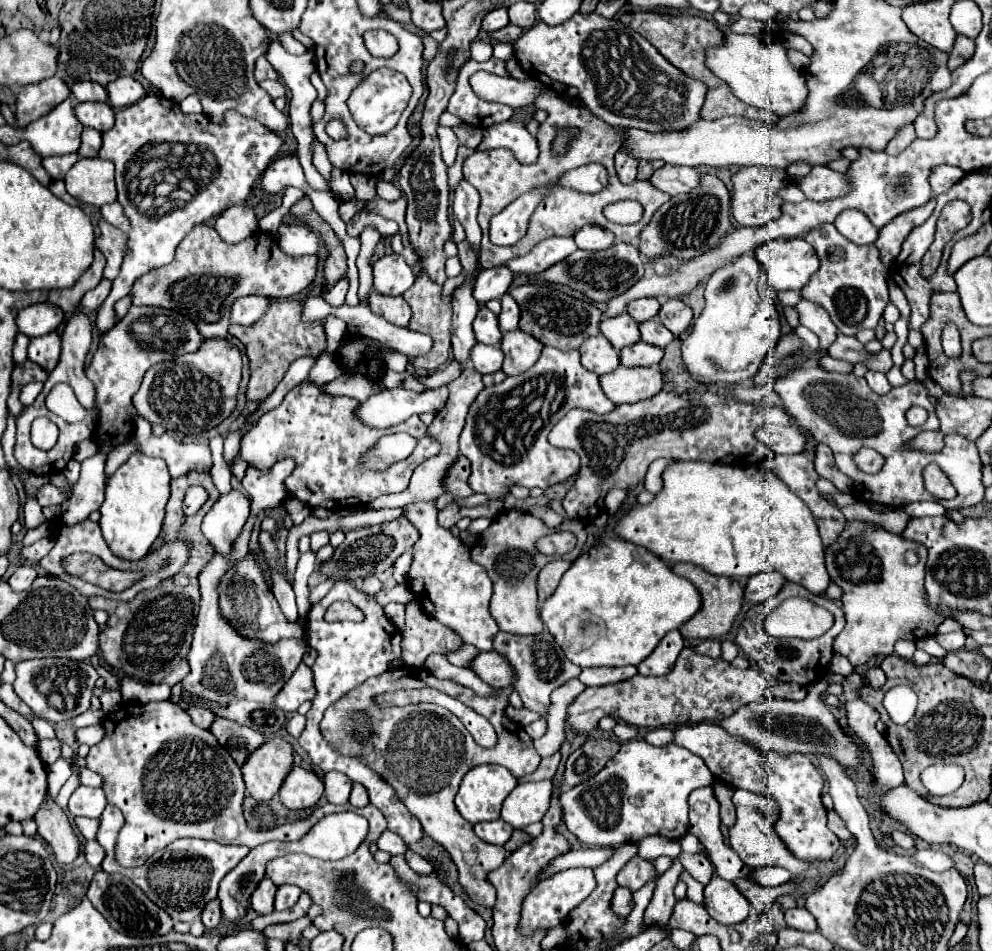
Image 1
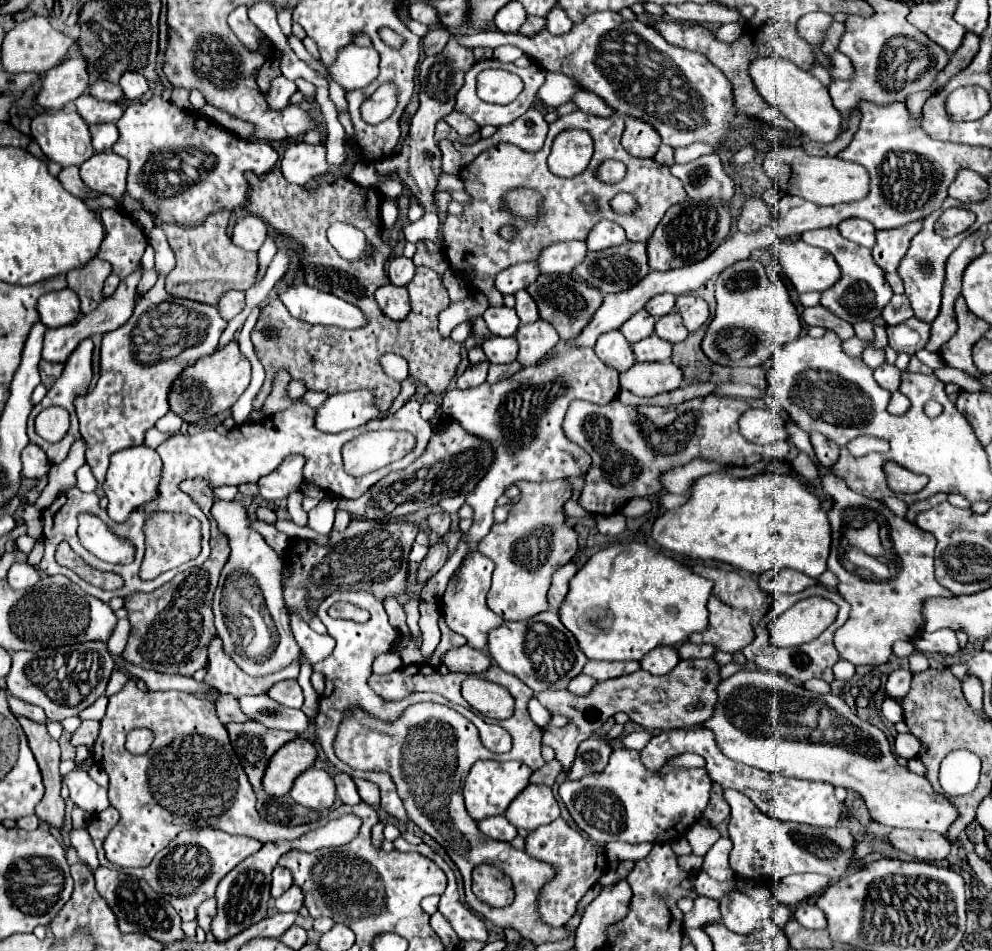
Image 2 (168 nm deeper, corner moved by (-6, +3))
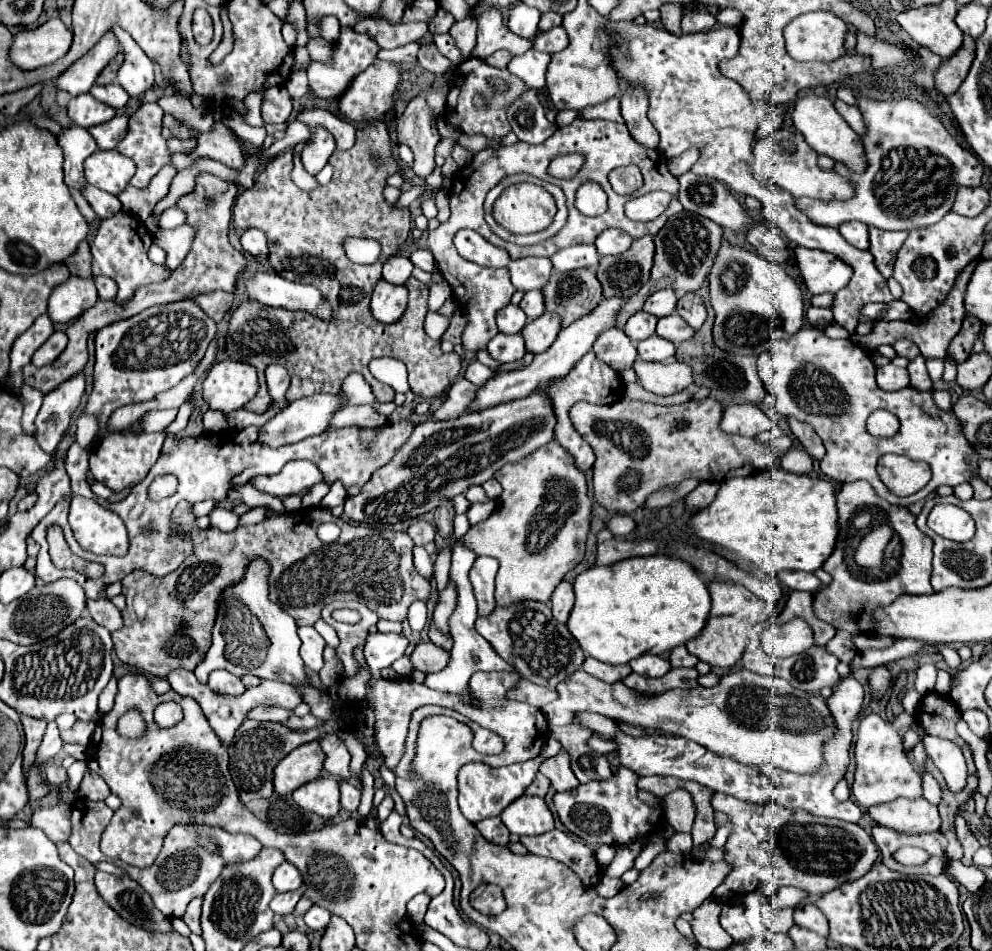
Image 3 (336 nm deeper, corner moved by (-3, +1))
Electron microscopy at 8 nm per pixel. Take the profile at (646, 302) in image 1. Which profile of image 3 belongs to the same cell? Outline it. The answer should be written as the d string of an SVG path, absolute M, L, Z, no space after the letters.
M661 290L661 292L655 292L651 294L647 300L645 300L645 306L643 310L661 318L661 316L669 316L675 312L675 306L677 306L677 298L673 294L673 290Z

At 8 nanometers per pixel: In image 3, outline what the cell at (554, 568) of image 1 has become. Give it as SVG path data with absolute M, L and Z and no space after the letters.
M561 580L557 584L557 588L553 590L553 594L551 594L551 612L553 612L555 620L559 620L563 624L567 622L571 606L573 606L573 600L575 600L575 594L573 594L571 582Z

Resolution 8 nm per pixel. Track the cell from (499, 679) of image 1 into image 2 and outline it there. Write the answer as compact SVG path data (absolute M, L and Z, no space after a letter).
M468 644L448 650L442 656L442 664L448 666L450 672L466 672L466 674L482 674L490 668L490 656L486 652L480 652L476 648L470 648Z

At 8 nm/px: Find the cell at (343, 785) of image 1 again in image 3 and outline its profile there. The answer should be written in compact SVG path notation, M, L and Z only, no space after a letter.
M343 780L339 784L341 788L341 806L347 810L347 812L355 812L359 808L359 800L361 800L361 790L357 786L353 786L351 782Z

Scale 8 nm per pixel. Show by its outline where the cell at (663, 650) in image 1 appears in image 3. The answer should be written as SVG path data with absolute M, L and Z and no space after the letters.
M643 654L635 660L631 660L629 666L633 668L633 672L643 674L643 676L651 676L651 678L665 676L671 670L669 660L665 660L663 656L655 656L655 654Z

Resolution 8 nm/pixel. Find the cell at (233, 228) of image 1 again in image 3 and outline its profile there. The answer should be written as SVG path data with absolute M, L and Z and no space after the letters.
M249 228L243 232L241 236L241 246L247 254L251 256L267 256L269 250L267 250L267 238L261 230L257 228Z

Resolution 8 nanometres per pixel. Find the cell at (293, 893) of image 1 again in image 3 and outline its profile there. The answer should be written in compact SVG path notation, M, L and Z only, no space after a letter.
M295 890L295 892L285 892L285 894L277 894L273 900L271 900L271 910L279 916L287 916L293 912L295 904L299 902L301 898L301 890Z

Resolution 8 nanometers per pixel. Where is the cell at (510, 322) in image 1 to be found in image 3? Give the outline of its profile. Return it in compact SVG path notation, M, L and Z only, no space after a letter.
M531 290L531 292L525 292L519 308L527 314L529 320L535 320L539 318L543 312L545 312L545 306L543 306L543 294L541 290Z

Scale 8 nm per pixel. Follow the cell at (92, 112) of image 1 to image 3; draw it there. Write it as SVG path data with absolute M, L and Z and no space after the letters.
M91 94L75 96L69 102L69 118L75 124L83 126L83 128L109 122L115 116L117 116L117 110L115 108L111 108L109 104L103 104L103 102L95 100Z

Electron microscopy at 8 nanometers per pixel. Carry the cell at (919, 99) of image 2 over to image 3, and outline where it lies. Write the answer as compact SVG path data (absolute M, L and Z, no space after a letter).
M965 36L963 46L947 60L941 62L941 66L935 70L935 90L939 94L951 94L955 92L963 78L969 72L969 66L975 58L975 40L971 36Z

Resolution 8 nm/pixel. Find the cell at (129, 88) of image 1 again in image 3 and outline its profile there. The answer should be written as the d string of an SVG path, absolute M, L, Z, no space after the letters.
M113 24L111 30L125 50L125 62L117 72L117 82L129 96L141 96L153 84L153 62L119 24Z

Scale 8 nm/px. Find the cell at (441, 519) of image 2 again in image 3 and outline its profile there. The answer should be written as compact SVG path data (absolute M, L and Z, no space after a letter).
M417 520L415 524L409 526L407 534L413 538L415 546L425 546L427 542L433 542L435 538L435 526L427 520Z

